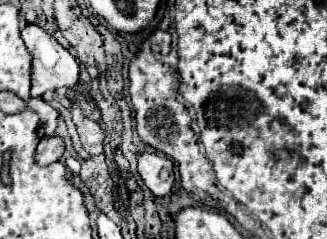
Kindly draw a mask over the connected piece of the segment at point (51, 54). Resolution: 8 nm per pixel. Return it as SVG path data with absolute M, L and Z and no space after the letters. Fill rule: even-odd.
M24 23L22 41L28 51L34 55L34 71L32 71L32 97L42 97L44 91L60 89L60 87L76 87L78 83L78 63L50 33L34 23Z

